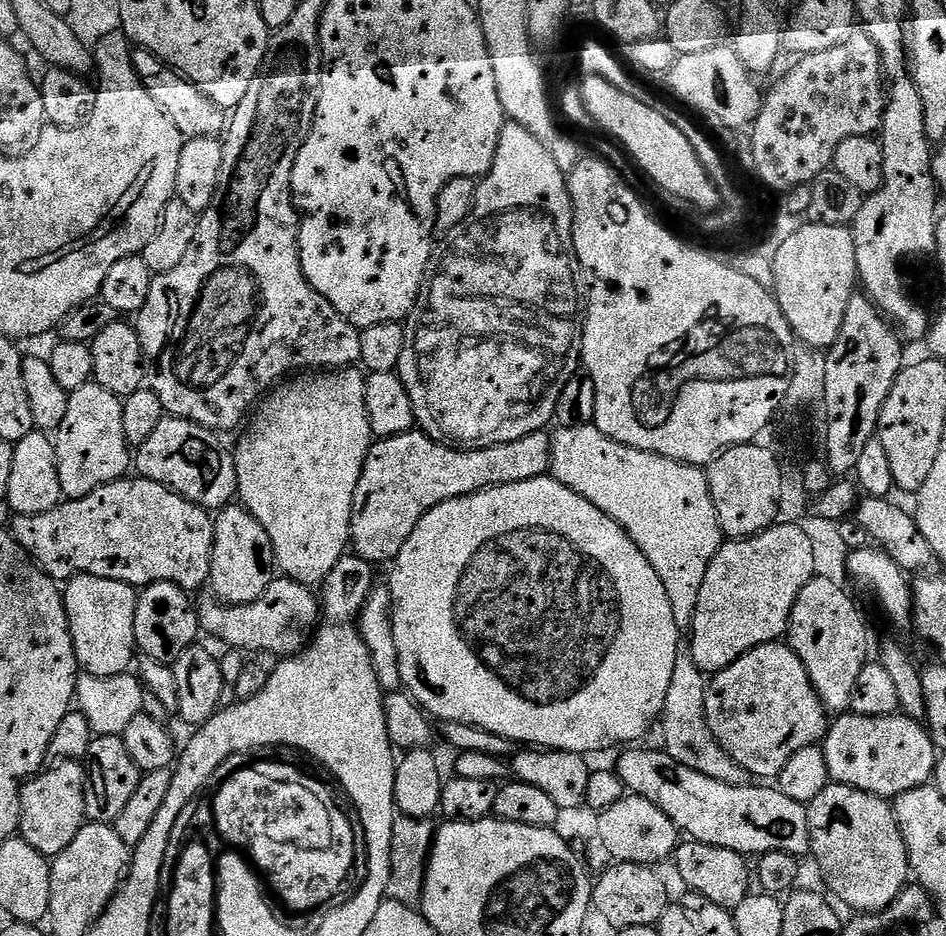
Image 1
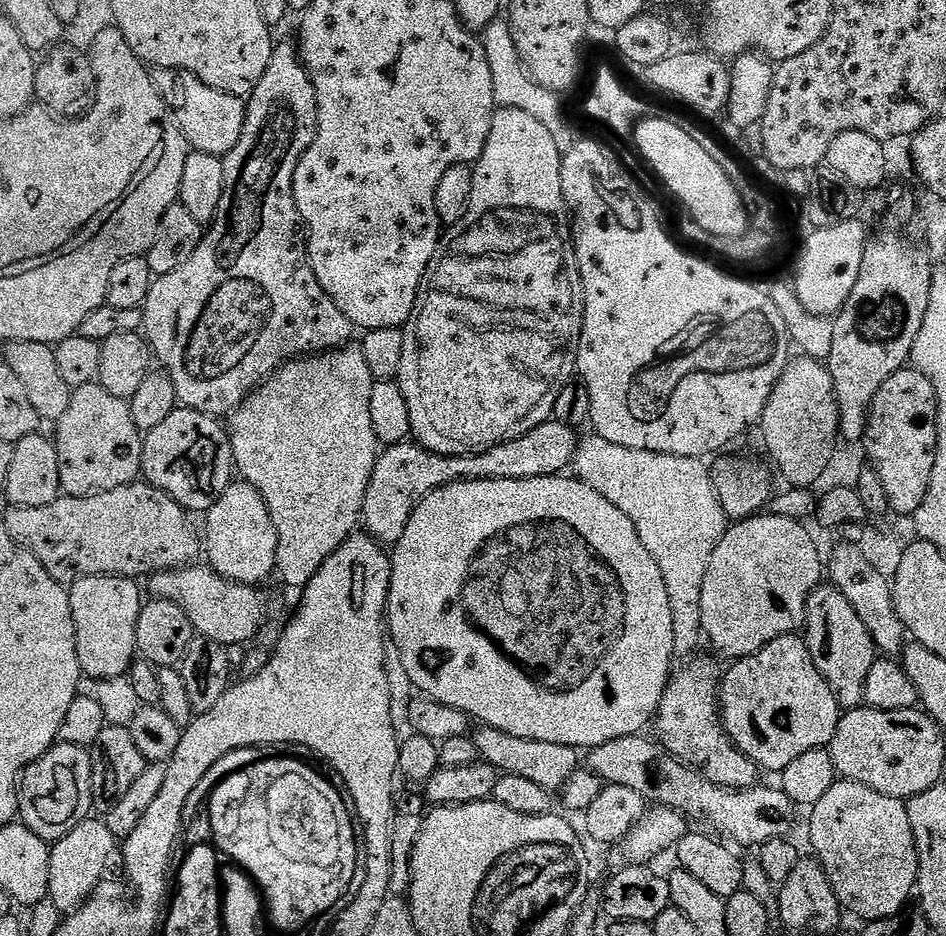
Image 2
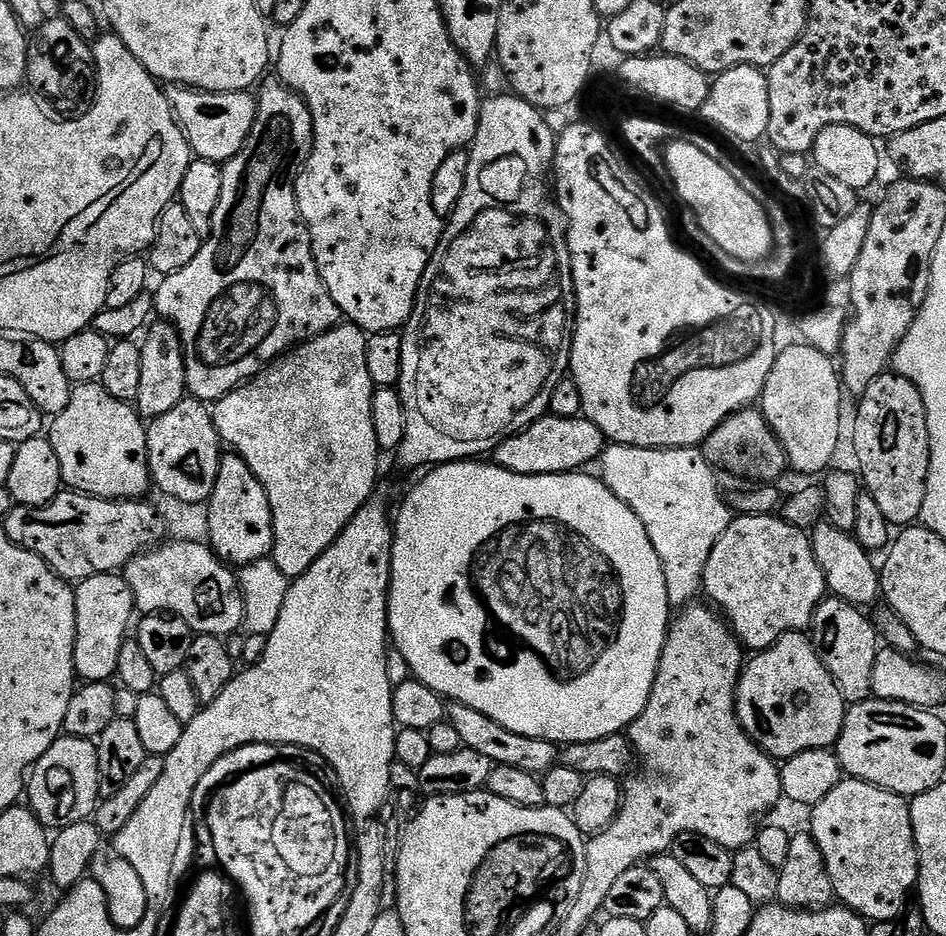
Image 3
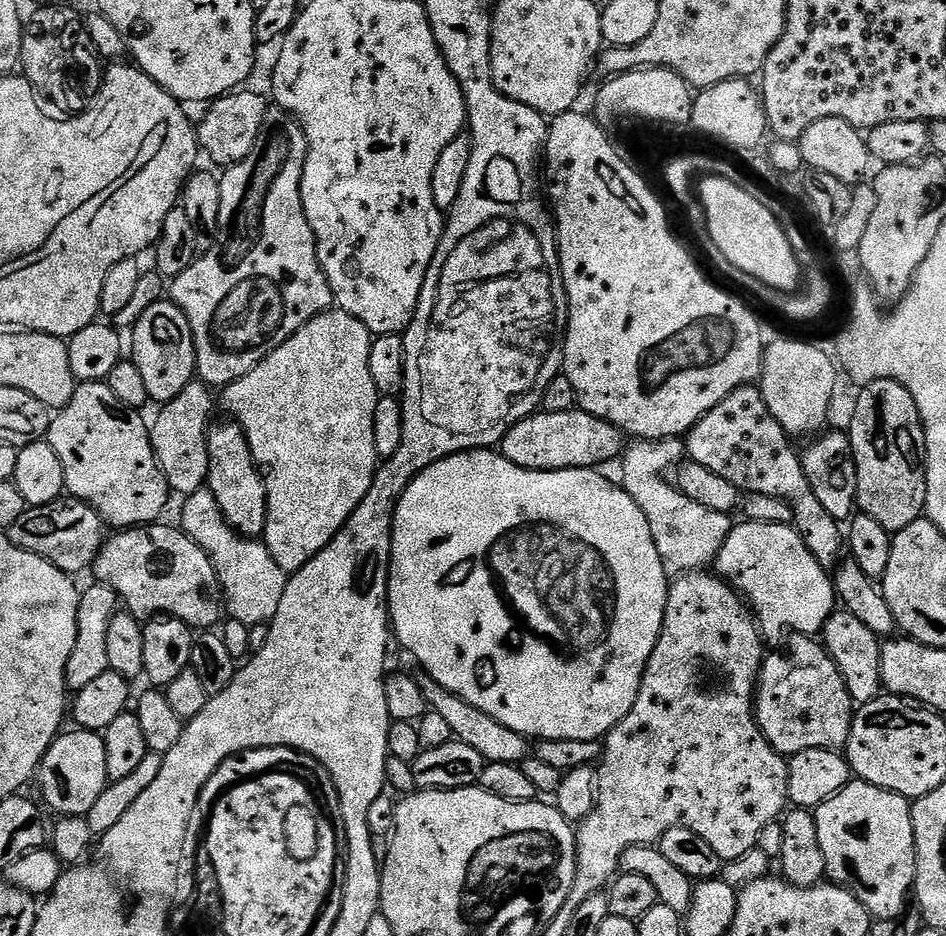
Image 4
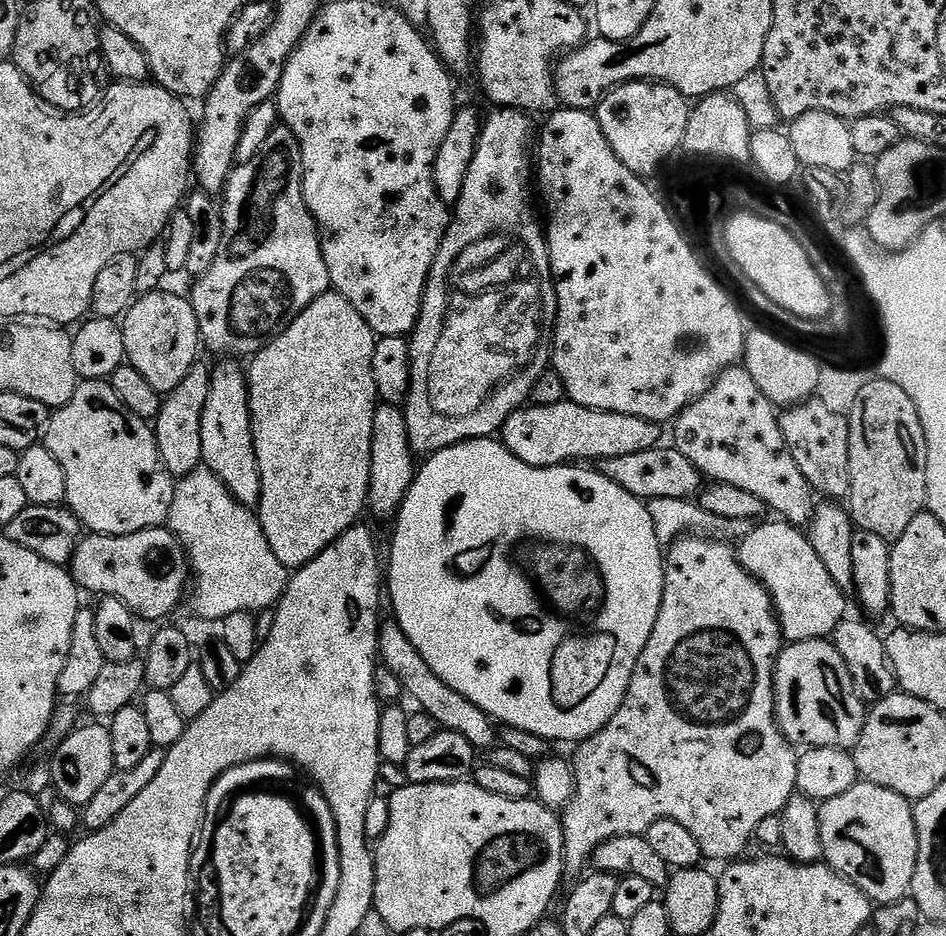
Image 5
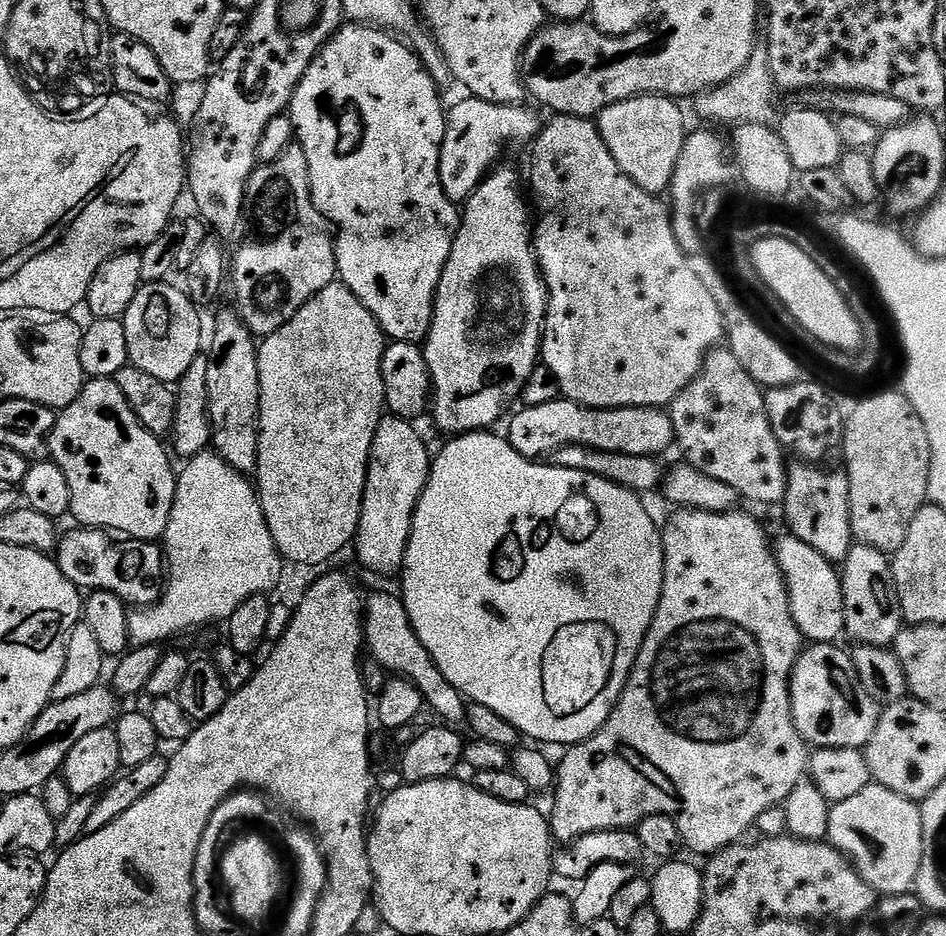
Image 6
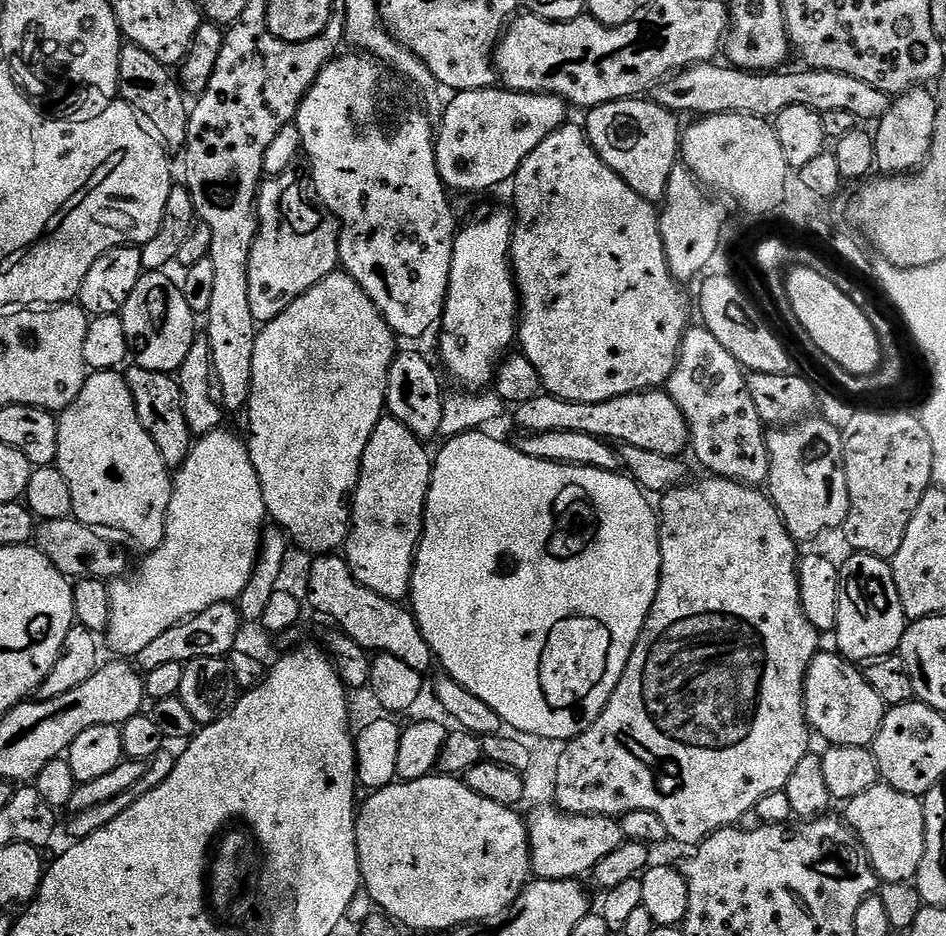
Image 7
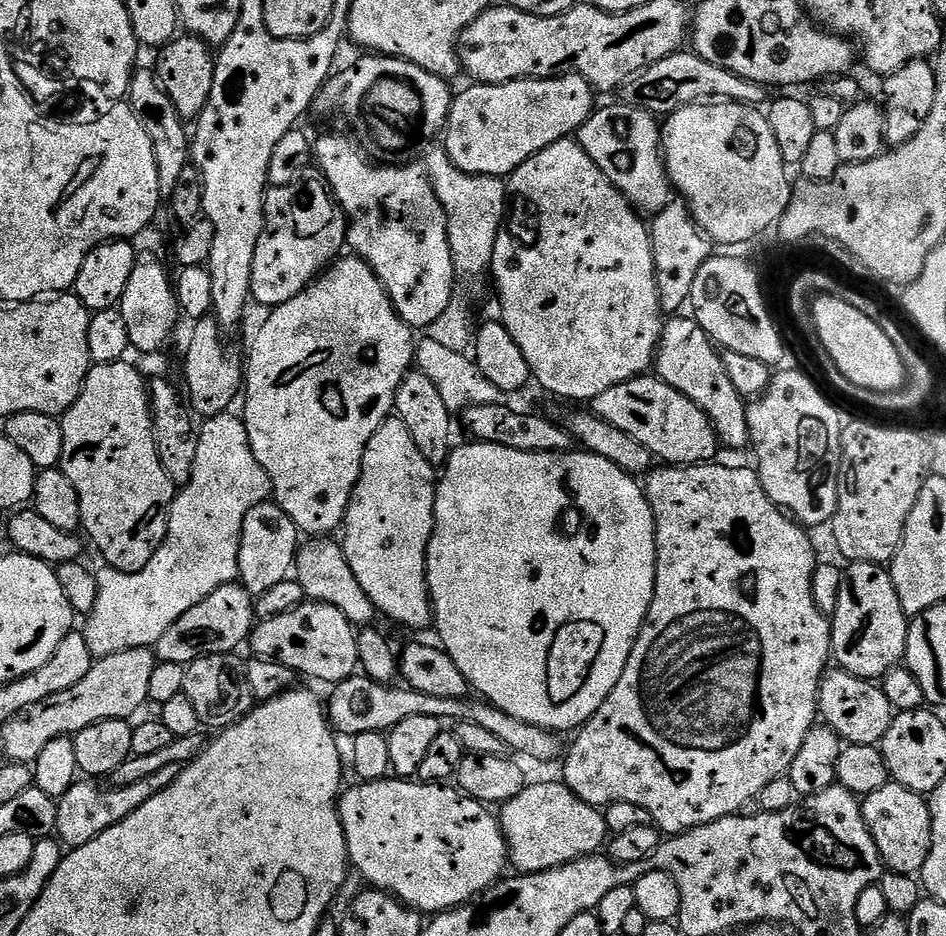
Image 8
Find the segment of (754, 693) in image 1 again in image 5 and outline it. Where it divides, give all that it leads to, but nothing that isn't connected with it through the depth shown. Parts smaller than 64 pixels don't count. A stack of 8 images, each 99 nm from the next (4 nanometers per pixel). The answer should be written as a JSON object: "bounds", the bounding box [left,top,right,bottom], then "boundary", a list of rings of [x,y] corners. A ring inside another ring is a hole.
{"bounds":[776,639,865,749],"boundary":[[[831,639],[807,640],[781,647],[780,656],[776,659],[776,720],[782,734],[793,746],[801,749],[855,749],[864,729],[865,715],[864,699],[856,693],[854,678],[850,678],[850,670],[846,670],[846,662],[842,662],[842,654],[838,654]]]}

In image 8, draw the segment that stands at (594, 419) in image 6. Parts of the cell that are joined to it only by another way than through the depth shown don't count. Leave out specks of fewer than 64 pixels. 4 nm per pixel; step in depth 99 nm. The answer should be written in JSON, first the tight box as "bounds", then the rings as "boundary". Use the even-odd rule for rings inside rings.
{"bounds":[590,374,718,466],"boundary":[[[652,374],[635,376],[633,380],[610,386],[598,398],[590,401],[590,410],[598,418],[618,426],[630,438],[642,442],[657,461],[668,466],[702,464],[717,459],[718,441],[711,418],[704,413],[686,394],[674,390],[664,380]]]}

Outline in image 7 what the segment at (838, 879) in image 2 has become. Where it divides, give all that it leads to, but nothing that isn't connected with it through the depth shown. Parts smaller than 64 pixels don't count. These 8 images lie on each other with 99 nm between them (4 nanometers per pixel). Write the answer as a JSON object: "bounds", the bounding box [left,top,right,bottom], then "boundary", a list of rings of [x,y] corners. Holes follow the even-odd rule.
{"bounds":[846,783,924,882],"boundary":[[[886,783],[847,801],[846,823],[862,842],[877,877],[884,882],[915,881],[924,853],[924,806],[921,797],[902,794]]]}

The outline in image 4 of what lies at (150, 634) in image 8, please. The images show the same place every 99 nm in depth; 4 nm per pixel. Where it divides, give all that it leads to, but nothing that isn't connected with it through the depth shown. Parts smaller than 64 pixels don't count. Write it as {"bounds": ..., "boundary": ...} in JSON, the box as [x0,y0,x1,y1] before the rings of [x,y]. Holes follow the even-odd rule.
{"bounds":[179,490,288,626],"boundary":[[[207,490],[193,492],[183,503],[184,509],[180,512],[179,527],[212,559],[212,565],[220,579],[220,591],[224,594],[227,615],[247,626],[269,623],[274,614],[278,614],[278,605],[282,603],[282,590],[286,590],[288,576],[282,570],[282,566],[274,562],[270,550],[259,539],[241,536],[228,525],[212,492]]]}

